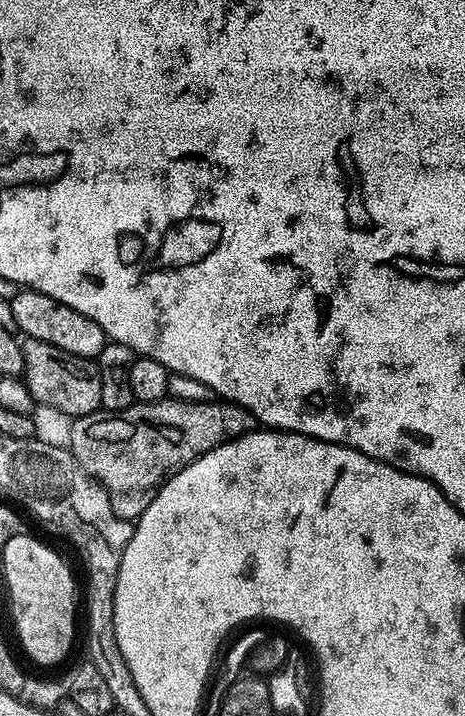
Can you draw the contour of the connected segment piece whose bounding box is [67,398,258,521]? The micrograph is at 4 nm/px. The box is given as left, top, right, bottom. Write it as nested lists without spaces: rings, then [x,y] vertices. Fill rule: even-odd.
[[[165,398],[153,404],[133,403],[132,407],[121,412],[91,412],[75,417],[71,424],[67,443],[70,445],[72,457],[106,490],[110,506],[114,506],[114,514],[124,520],[135,521],[146,510],[146,506],[150,506],[160,487],[169,478],[178,474],[186,465],[193,464],[198,456],[222,446],[227,440],[237,440],[253,431],[258,422],[252,417],[250,410],[237,404],[195,404]]]

